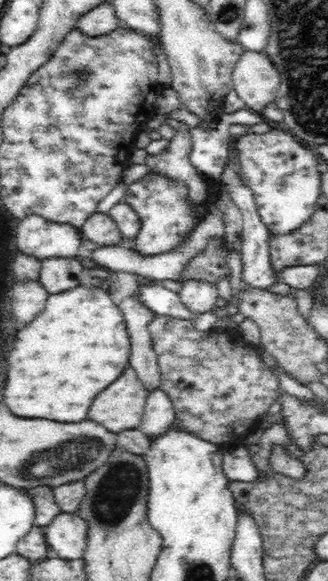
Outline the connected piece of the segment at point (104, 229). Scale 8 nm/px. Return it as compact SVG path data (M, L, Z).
M95 211L89 215L89 219L81 227L83 237L92 244L107 247L118 244L122 239L120 229L107 213Z

